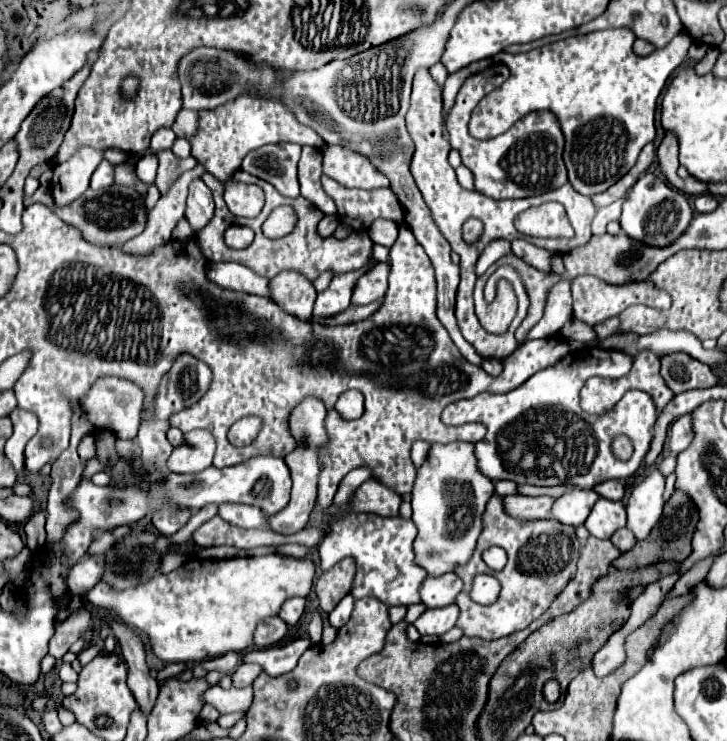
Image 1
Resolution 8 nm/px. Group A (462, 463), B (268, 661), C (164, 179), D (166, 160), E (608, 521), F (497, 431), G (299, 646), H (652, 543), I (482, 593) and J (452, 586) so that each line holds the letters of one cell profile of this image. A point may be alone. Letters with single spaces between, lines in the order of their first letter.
A
B G
C D
E
F
H
I
J

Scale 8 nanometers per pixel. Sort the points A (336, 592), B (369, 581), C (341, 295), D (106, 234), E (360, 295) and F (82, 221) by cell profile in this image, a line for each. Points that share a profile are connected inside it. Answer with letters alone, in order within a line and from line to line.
A
B
C
D F
E

